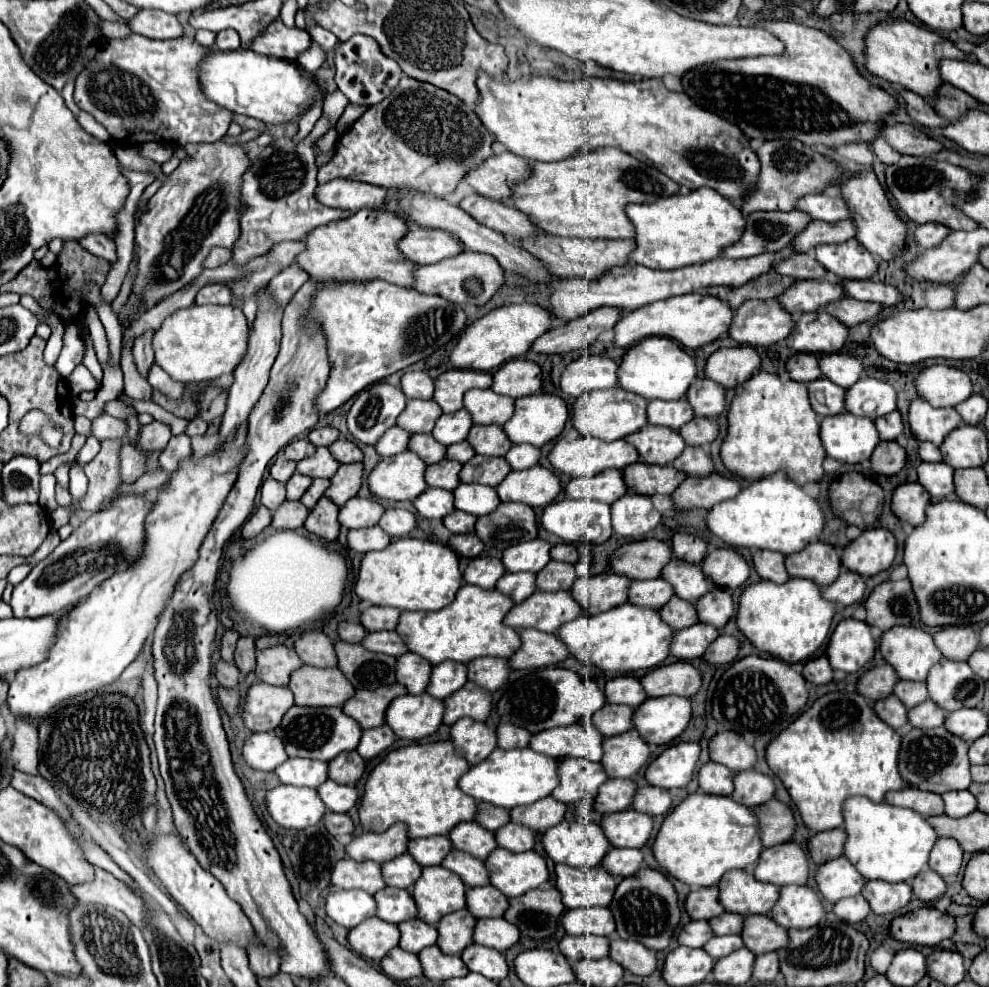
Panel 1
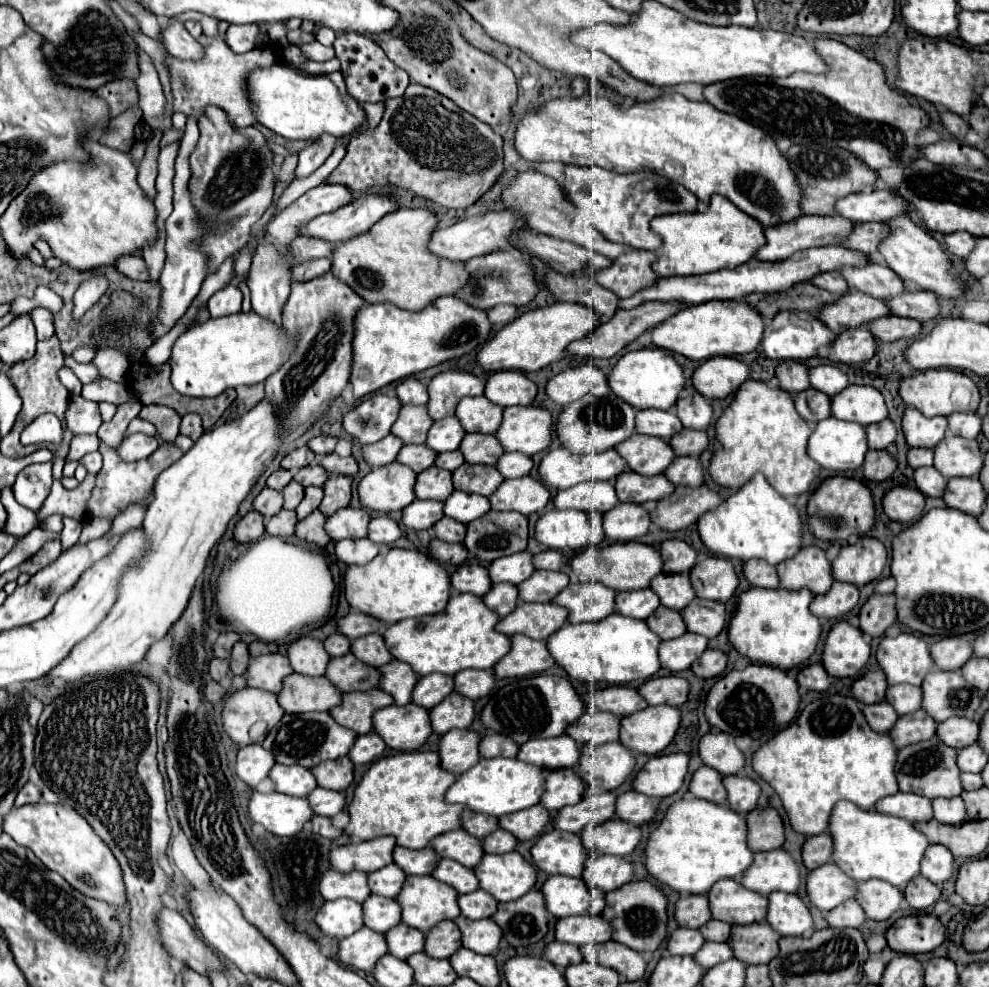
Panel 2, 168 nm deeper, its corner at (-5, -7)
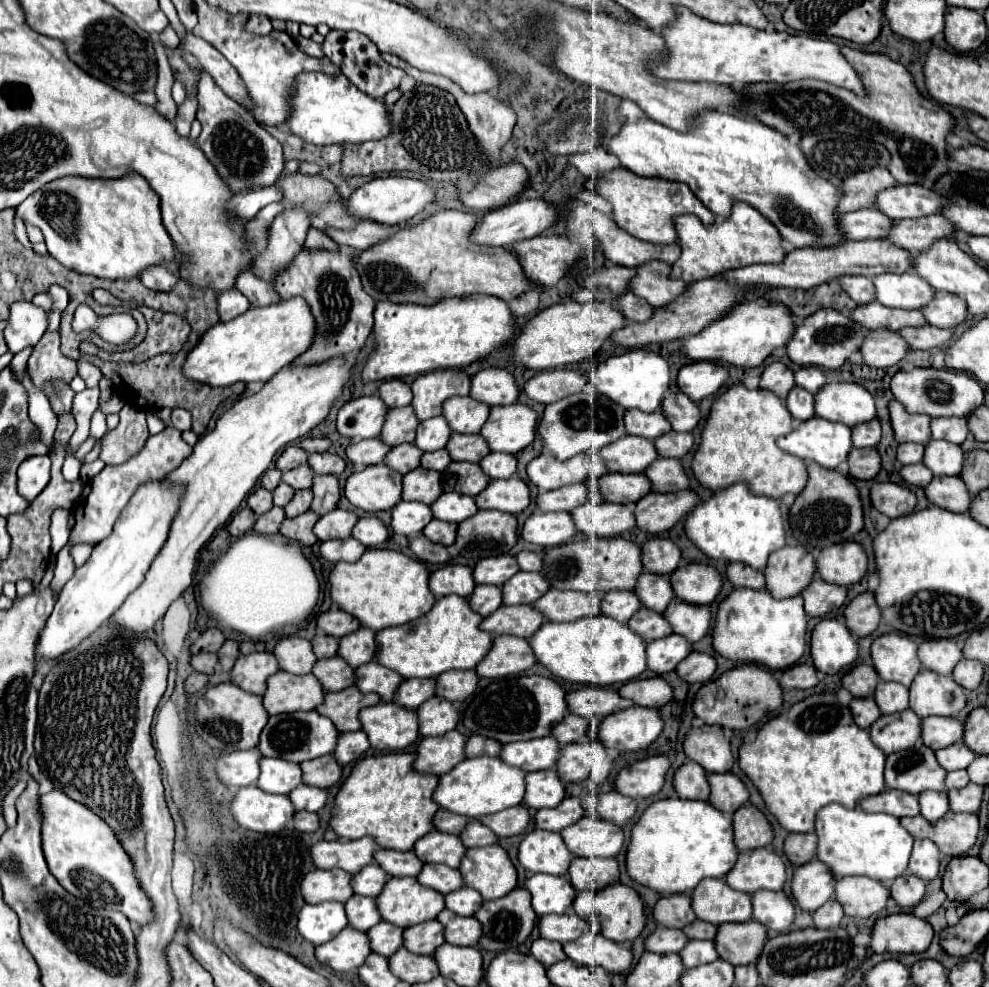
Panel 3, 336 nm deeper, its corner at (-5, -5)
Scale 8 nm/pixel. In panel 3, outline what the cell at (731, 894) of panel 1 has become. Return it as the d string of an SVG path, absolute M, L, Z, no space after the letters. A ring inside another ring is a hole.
M703 878L691 894L691 908L699 920L715 926L751 920L751 896L735 892L719 878Z

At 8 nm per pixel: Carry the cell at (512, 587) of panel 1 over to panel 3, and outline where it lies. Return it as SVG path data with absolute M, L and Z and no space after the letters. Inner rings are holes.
M475 586L475 590L471 592L471 596L467 598L469 606L473 612L481 614L481 616L489 616L491 612L495 612L501 606L503 594L499 586Z

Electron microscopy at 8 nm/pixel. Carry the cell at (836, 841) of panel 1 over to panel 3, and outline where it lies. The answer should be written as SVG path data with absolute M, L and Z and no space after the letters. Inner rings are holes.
M787 834L783 852L791 864L801 866L815 858L815 846L817 846L815 834Z

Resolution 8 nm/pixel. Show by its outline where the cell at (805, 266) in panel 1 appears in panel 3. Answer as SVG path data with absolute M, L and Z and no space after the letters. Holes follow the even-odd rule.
M843 276L839 278L839 284L857 304L869 304L875 302L875 286L873 280L867 276Z

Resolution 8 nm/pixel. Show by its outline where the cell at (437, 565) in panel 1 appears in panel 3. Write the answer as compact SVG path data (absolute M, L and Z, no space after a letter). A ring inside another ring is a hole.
M367 548L363 556L349 564L337 562L329 572L331 600L351 616L359 620L363 628L383 630L389 626L401 626L423 616L435 604L435 596L427 586L429 572L423 562L405 556L395 550Z

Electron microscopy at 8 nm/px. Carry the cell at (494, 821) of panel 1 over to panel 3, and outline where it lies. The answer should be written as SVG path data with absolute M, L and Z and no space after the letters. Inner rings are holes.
M437 810L437 814L433 816L433 826L439 832L447 832L447 834L459 834L463 824L467 824L469 818L459 818L459 814L451 814L447 810Z

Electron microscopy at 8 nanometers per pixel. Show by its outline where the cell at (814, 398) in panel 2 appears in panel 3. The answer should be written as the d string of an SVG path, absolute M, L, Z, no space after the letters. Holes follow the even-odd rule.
M795 386L795 388L789 392L785 404L787 404L789 414L791 414L795 420L801 420L801 422L803 422L803 420L815 416L815 410L813 410L815 398L813 398L813 394L809 394L807 390L803 390L803 388L799 388L799 386Z

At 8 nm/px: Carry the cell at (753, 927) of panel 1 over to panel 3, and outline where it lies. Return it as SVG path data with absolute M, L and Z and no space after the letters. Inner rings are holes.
M755 920L741 924L731 922L717 928L715 948L719 952L719 958L731 962L733 966L753 964L763 950L765 938L767 930L763 930L763 926L759 926Z

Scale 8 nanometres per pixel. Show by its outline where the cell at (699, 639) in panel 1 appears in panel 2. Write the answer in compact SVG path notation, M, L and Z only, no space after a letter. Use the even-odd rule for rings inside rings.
M687 632L679 638L663 642L659 648L659 660L663 660L663 668L671 672L681 672L691 668L691 664L707 650L707 638Z

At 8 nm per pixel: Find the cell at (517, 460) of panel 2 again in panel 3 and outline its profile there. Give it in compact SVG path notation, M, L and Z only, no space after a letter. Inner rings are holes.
M491 452L485 458L481 458L479 466L493 480L511 478L517 470L517 460L515 460L515 456L509 456L505 452Z

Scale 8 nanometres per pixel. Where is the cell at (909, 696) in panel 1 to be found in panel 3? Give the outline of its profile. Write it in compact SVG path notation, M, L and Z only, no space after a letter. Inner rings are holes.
M879 682L873 700L877 702L881 714L903 712L909 708L909 690L897 682Z

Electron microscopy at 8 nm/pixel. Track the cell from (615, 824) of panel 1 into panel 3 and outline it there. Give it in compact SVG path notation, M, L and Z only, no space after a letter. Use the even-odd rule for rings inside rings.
M583 816L573 826L561 830L561 838L573 856L587 858L611 858L623 846L623 830L593 816Z

